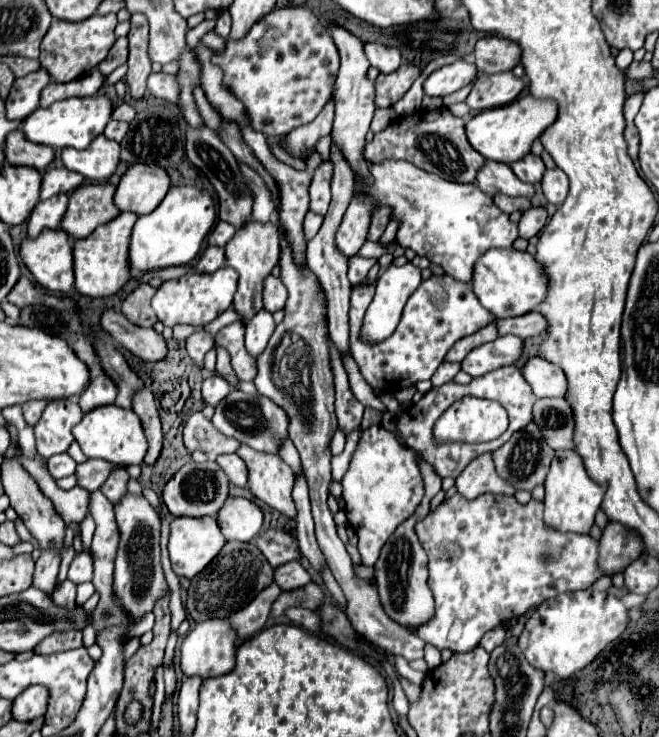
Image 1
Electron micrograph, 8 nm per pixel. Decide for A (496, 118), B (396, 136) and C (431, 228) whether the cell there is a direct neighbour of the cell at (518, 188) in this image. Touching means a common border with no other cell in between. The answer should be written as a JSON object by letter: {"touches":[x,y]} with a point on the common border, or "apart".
{"A":{"touches":[498,161]},"B":{"touches":[478,170]},"C":{"touches":[483,191]}}

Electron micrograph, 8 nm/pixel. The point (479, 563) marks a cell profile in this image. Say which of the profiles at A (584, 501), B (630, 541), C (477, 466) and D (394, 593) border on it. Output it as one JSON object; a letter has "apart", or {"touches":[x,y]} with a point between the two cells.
{"A":{"touches":[557,531]},"B":{"touches":[597,559]},"C":{"touches":[484,493]},"D":{"touches":[427,570]}}

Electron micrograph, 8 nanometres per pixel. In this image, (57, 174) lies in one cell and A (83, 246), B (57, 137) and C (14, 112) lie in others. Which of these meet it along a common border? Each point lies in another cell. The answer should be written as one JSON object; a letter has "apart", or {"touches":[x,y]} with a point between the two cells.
{"A":"apart","B":"apart","C":"apart"}

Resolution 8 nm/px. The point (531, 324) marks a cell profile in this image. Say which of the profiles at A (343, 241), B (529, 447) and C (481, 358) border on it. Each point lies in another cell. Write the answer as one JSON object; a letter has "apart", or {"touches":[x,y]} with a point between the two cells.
{"A":"apart","B":"apart","C":{"touches":[511,334]}}

